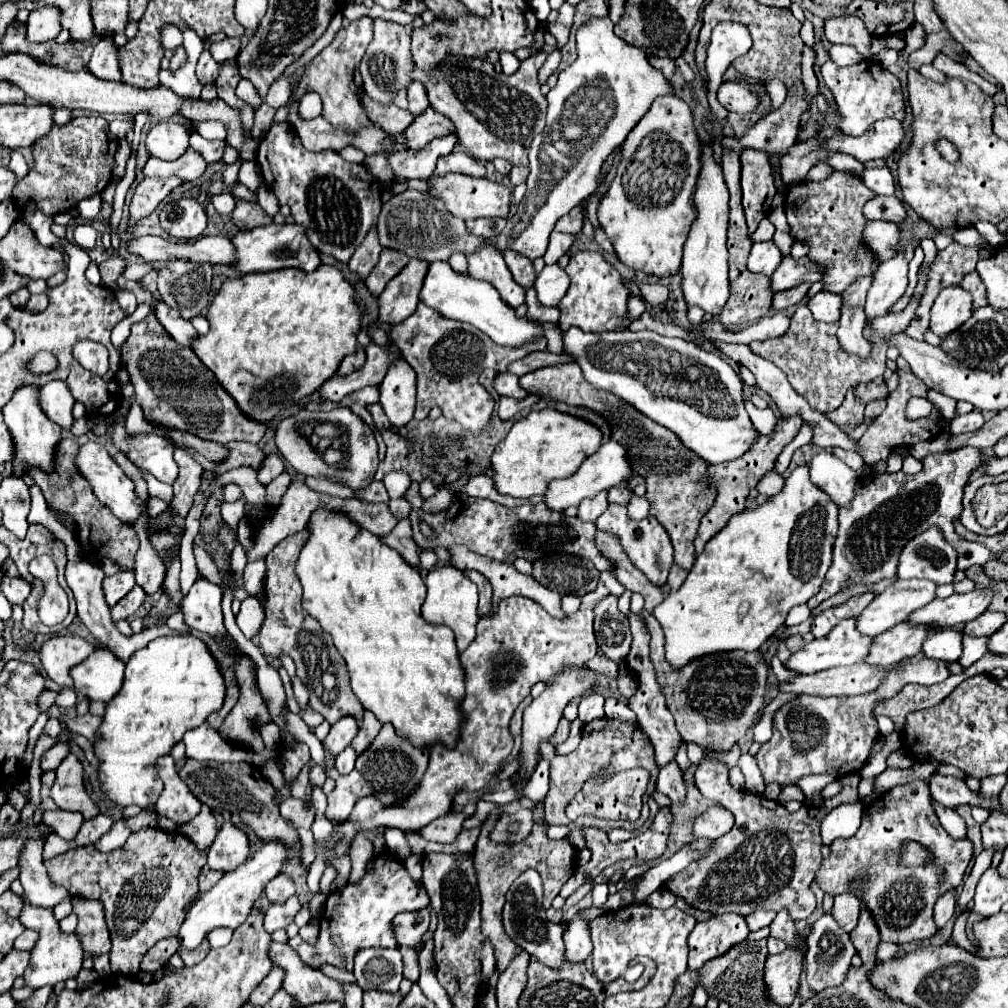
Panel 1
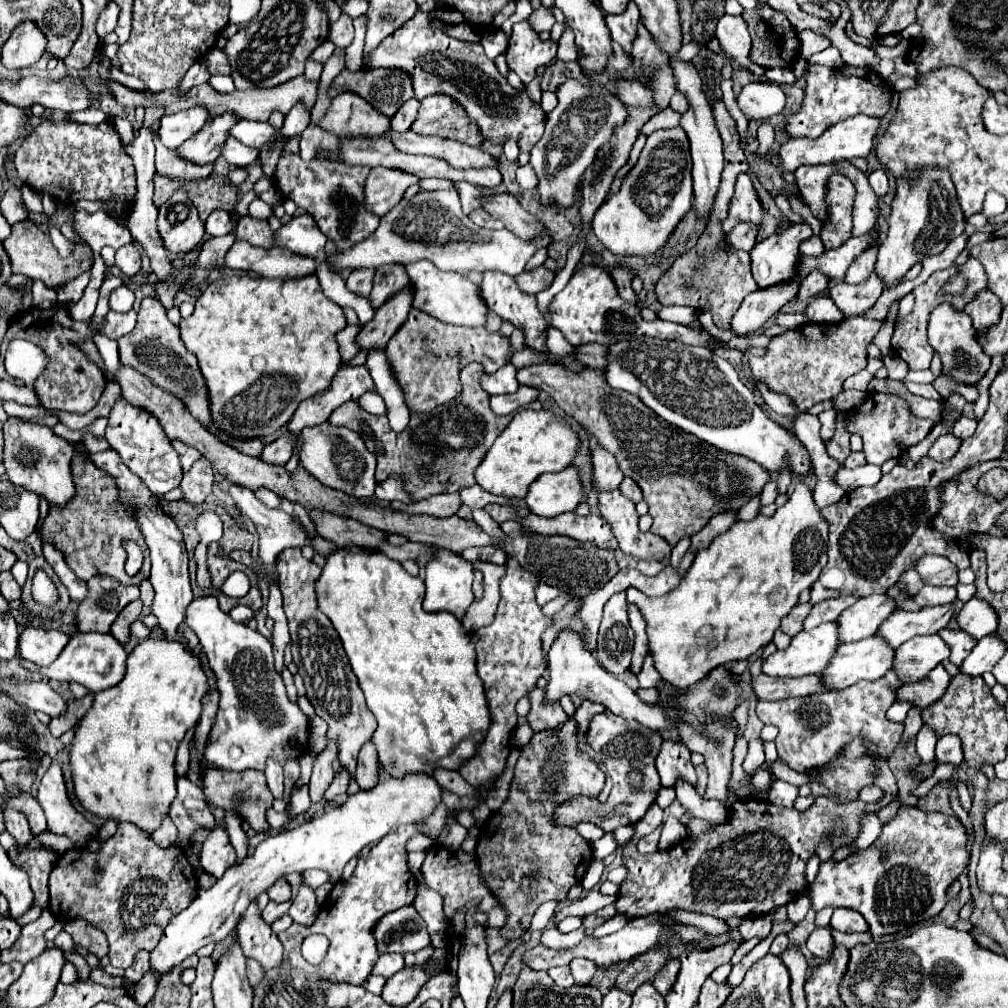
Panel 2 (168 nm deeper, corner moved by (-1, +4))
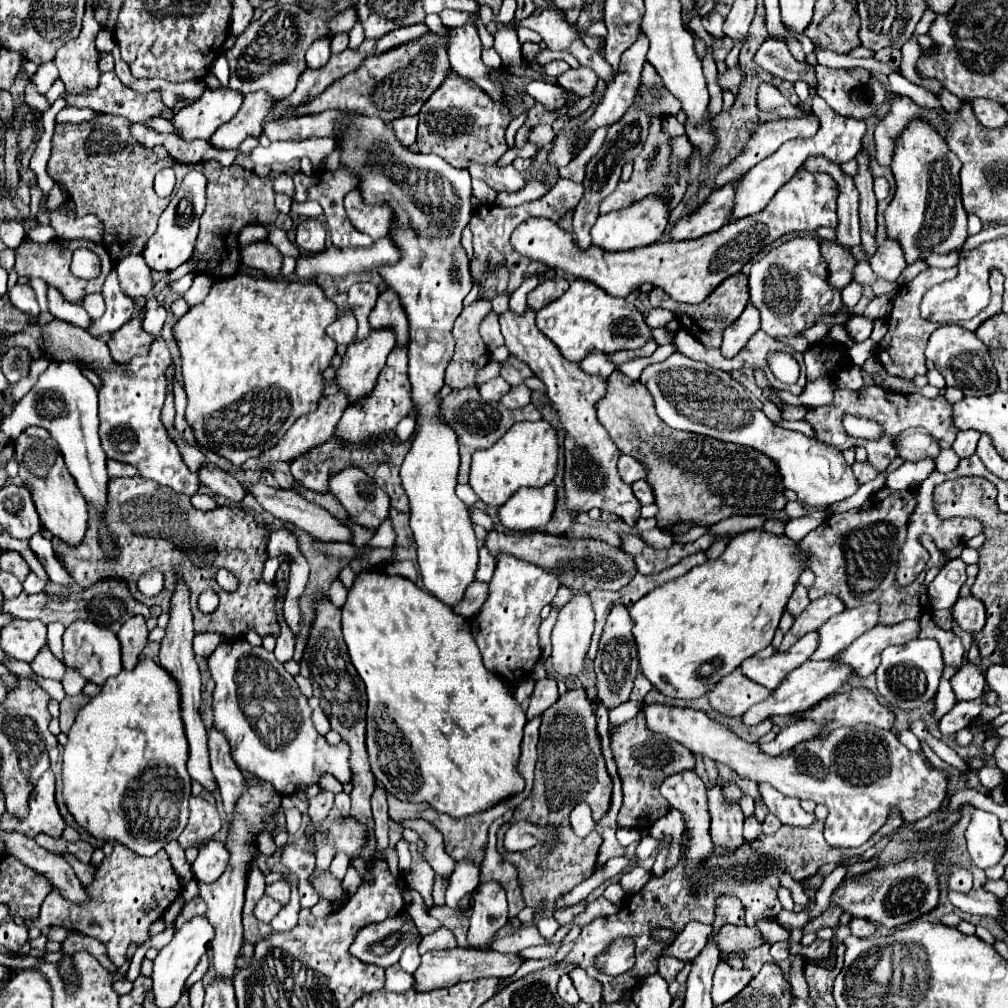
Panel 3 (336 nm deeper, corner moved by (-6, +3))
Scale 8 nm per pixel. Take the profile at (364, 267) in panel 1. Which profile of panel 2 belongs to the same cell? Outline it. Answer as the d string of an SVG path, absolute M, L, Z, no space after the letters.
M357 269L357 271L353 271L351 275L349 275L349 279L347 279L347 289L351 289L351 291L355 291L357 295L363 295L363 297L367 297L369 293L371 293L371 283L373 283L373 269Z

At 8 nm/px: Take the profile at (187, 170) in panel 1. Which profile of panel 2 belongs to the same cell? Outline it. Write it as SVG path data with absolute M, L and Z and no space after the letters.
M223 113L219 117L213 117L199 133L195 133L191 139L187 139L177 153L197 165L213 163L219 157L219 149L223 149L223 143L227 141L231 127L239 121L233 113Z

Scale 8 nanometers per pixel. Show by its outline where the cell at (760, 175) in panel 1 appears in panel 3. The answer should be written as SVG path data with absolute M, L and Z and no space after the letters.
M736 178L728 182L724 188L716 190L702 206L698 212L692 216L686 216L678 220L678 224L672 228L672 238L674 240L692 240L700 238L704 234L720 230L724 224L732 222L732 208L734 208L734 196L736 196L736 186L742 178Z

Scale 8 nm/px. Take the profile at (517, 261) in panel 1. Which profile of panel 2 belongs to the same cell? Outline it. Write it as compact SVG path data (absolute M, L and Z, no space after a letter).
M537 267L529 273L521 273L519 279L515 279L515 281L521 291L525 291L529 295L537 295L539 291L545 291L553 283L553 279L555 279L553 271L549 271L545 267Z

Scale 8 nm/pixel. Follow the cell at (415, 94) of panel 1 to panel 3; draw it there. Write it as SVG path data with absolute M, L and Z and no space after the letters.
M402 116L398 120L392 120L394 134L402 142L402 146L412 146L416 142L416 126L418 116Z

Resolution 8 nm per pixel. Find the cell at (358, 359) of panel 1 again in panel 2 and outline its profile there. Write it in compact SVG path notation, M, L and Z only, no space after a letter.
M347 325L345 329L341 329L335 339L337 339L337 345L339 345L339 355L343 359L343 363L351 361L355 355L357 355L357 343L355 343L355 337L359 333L359 325Z

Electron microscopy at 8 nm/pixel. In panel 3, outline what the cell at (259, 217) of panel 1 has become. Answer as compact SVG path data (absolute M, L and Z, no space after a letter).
M270 240L242 244L240 254L242 254L242 264L258 268L266 276L278 276L280 274L282 254L278 252L278 248Z

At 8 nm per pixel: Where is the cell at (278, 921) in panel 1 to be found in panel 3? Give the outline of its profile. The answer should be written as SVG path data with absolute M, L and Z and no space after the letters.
M264 896L264 898L256 904L254 914L256 914L256 918L258 918L258 920L262 920L262 922L270 922L270 920L280 912L280 908L282 908L282 904L280 904L280 902L272 900L270 896Z

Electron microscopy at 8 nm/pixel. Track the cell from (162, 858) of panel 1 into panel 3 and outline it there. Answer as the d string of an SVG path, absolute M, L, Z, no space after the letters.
M112 842L112 846L112 854L106 856L100 866L96 866L92 884L86 886L90 896L88 902L68 902L58 890L52 890L52 894L42 904L42 918L28 920L28 926L64 926L72 932L84 932L92 938L98 938L106 944L114 966L122 968L128 962L128 948L132 944L140 948L150 938L150 926L164 916L178 896L182 896L184 886L164 850L152 858L144 858L124 844Z

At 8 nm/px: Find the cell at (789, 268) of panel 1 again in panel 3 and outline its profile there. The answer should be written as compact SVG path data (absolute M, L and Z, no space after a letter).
M748 304L740 314L740 318L734 324L730 324L728 330L724 330L724 340L720 346L722 354L728 358L736 356L746 346L750 336L758 330L760 330L760 312L756 310L754 304Z

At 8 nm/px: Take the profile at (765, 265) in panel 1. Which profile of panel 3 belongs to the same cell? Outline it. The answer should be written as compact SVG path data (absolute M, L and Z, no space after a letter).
M796 236L778 248L772 248L764 258L752 264L748 282L750 282L750 300L756 304L762 316L762 330L768 336L796 336L804 328L810 328L822 314L832 314L842 308L842 298L840 290L828 286L828 272L826 272L826 262L820 254L818 240L812 236Z

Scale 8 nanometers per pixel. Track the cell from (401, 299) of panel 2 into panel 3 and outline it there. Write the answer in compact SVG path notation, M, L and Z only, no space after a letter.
M394 328L372 330L368 338L348 346L342 358L342 366L336 370L336 374L340 388L350 396L350 404L372 390L372 384L376 382L376 376L384 368L386 358L394 346Z

